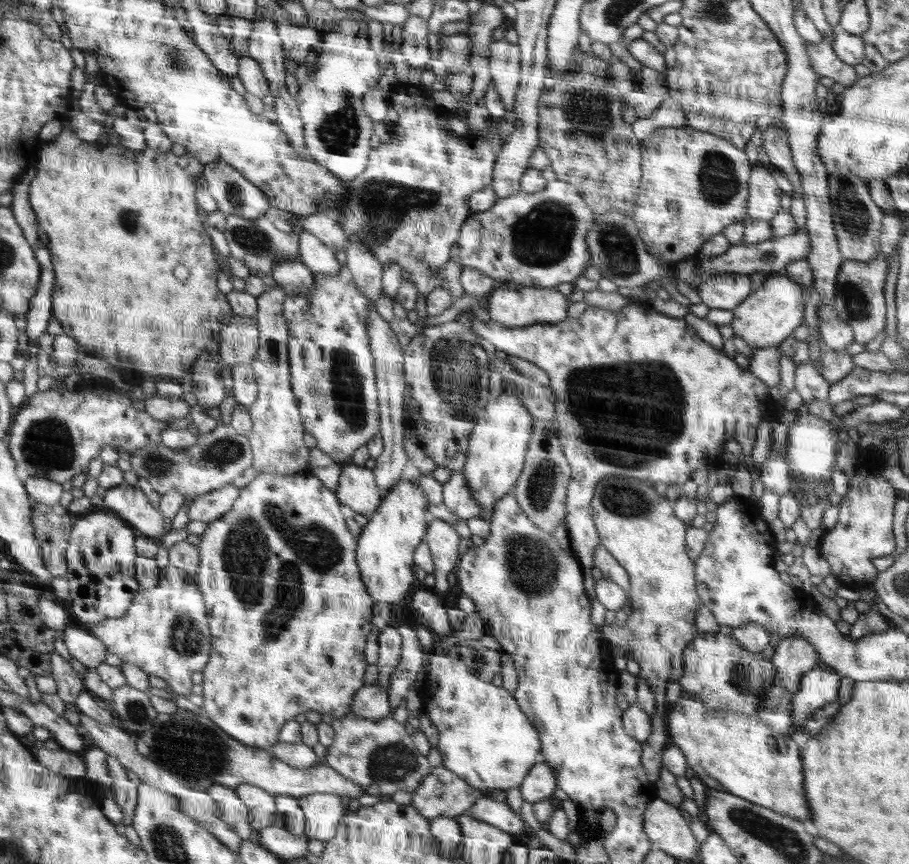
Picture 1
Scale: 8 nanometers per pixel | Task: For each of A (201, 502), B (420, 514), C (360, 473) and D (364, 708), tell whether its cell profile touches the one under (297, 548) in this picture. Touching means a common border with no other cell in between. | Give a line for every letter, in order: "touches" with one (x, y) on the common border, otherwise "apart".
A: touches (228, 510)
B: touches (364, 582)
C: touches (342, 501)
D: touches (353, 698)

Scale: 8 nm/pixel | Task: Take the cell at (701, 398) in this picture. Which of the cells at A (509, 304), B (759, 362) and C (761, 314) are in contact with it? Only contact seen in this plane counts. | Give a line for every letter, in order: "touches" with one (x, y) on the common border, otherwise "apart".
A: touches (527, 325)
B: touches (758, 378)
C: apart

